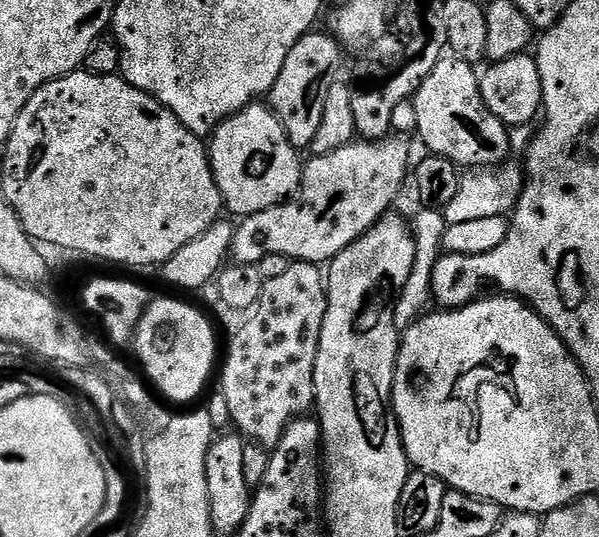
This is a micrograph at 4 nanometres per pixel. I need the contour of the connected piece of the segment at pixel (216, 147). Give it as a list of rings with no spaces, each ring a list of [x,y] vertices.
[[[262,102],[252,103],[234,116],[229,116],[209,137],[208,151],[214,181],[227,205],[247,204],[250,210],[271,208],[273,204],[281,204],[283,200],[289,200],[295,195],[302,182],[303,161],[298,160],[299,149],[288,142],[288,134],[284,134],[280,118],[276,118],[274,111]]]

